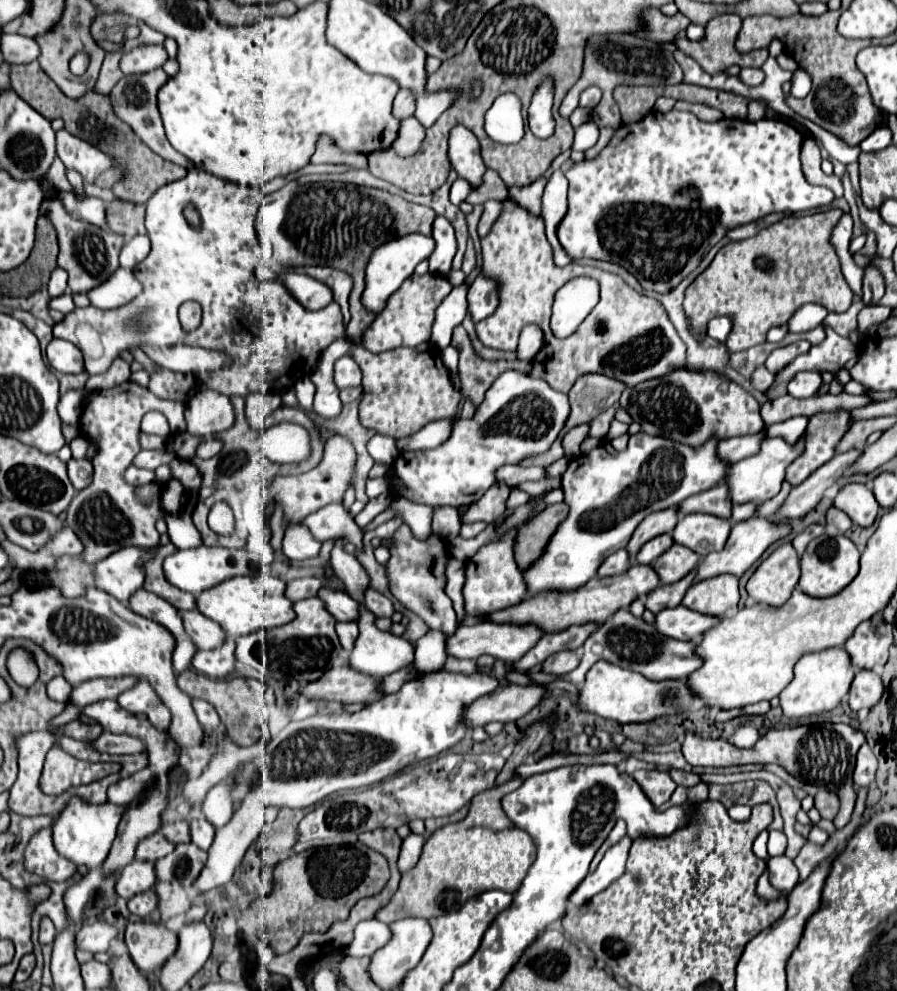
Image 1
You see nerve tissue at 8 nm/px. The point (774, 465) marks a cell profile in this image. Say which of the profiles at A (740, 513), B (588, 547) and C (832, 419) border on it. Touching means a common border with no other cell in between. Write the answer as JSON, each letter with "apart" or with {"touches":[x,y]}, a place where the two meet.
{"A":{"touches":[747,502]},"B":{"touches":[727,472]},"C":{"touches":[799,456]}}

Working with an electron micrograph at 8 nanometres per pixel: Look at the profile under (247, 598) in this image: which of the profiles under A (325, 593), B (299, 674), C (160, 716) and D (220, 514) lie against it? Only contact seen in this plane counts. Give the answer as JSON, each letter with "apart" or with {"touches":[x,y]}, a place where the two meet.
{"A":"apart","B":{"touches":[273,626]},"C":"apart","D":"apart"}

